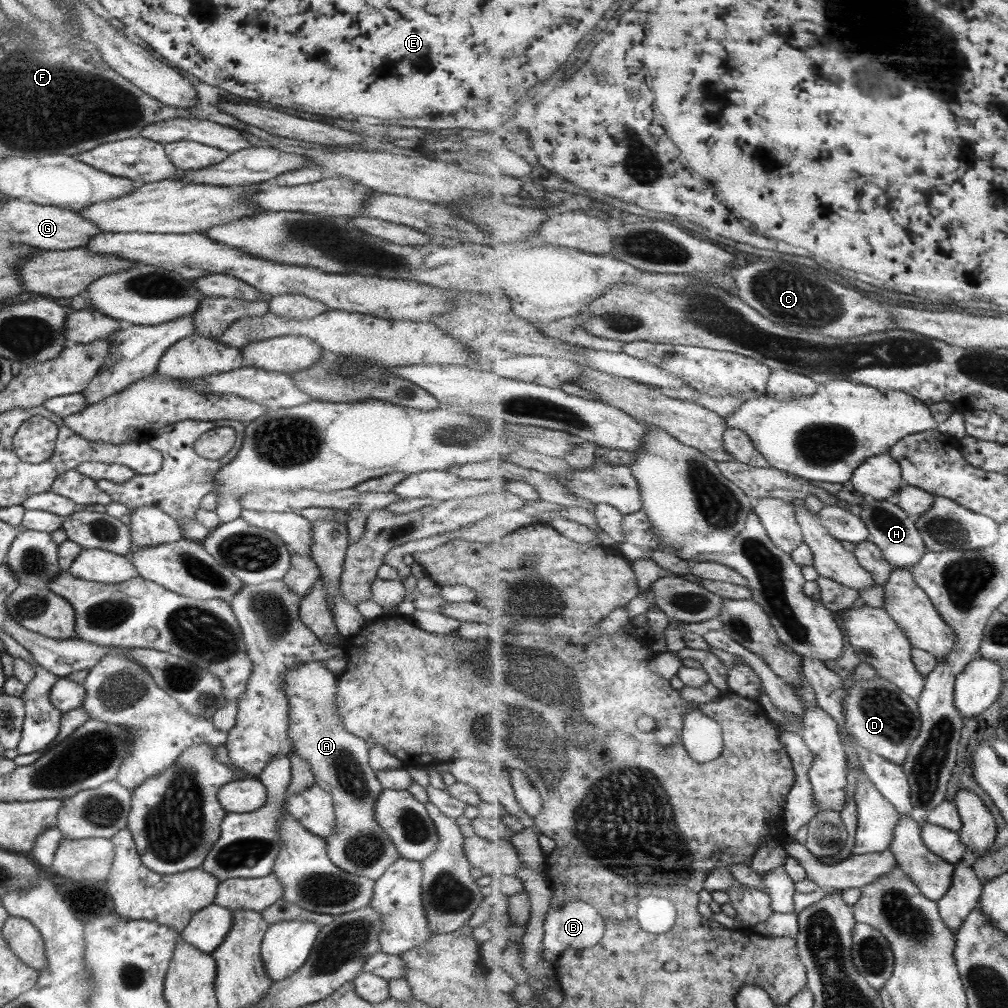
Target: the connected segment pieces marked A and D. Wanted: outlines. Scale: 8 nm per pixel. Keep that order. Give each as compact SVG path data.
M320 661L302 662L299 666L291 667L282 674L280 685L287 701L286 737L290 742L290 752L309 765L314 784L331 795L335 829L333 829L333 834L323 838L329 861L347 874L364 876L376 881L383 871L400 857L390 838L375 823L375 801L379 798L383 788L375 779L374 770L368 765L370 746L362 738L349 734L340 725L335 704L338 689L336 682L337 676L327 670Z
M846 640L846 649L839 660L827 661L825 664L846 682L845 718L846 730L856 738L858 743L871 752L883 755L883 758L895 764L905 764L911 745L918 739L922 729L919 700L893 684L890 680L877 676L869 680L858 680L855 669L861 666L862 659L858 651Z

